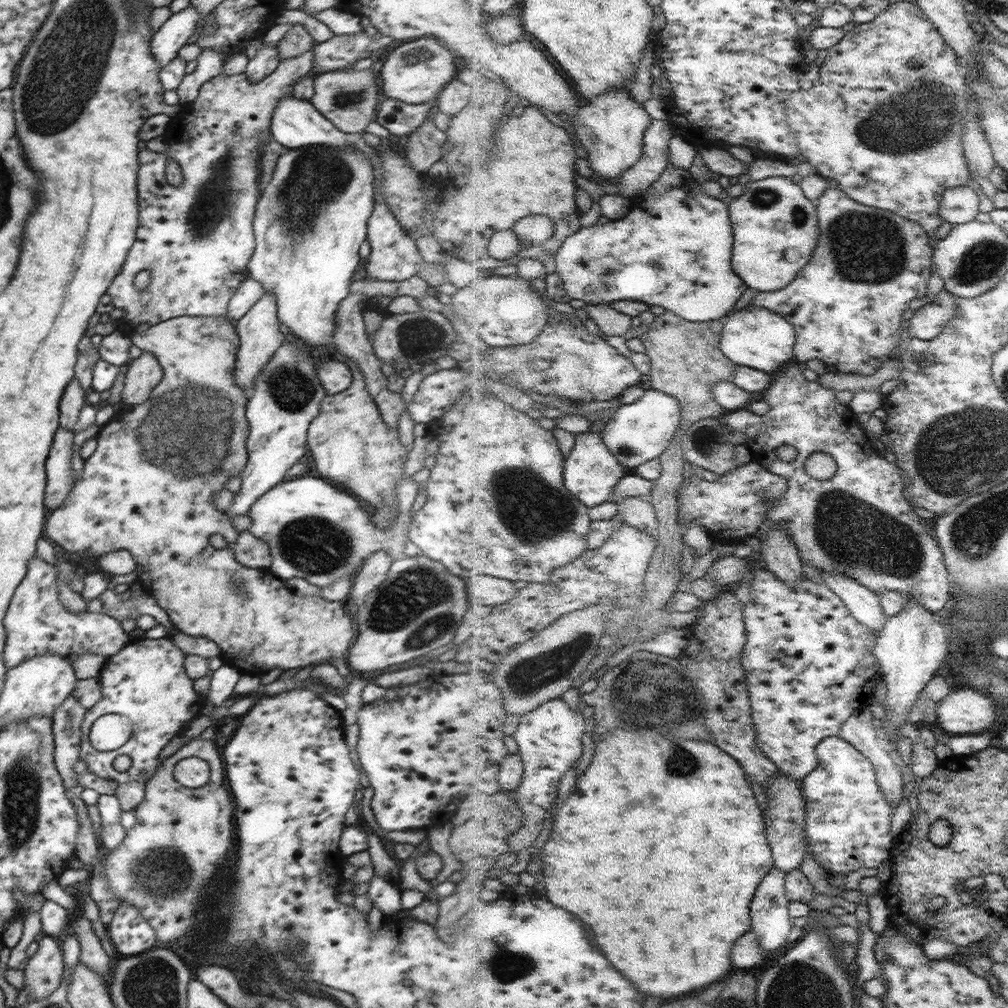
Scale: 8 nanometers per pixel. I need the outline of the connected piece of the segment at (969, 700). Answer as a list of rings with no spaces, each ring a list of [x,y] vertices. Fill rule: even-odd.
[[[959,689],[950,692],[936,704],[936,719],[939,726],[954,735],[980,734],[990,729],[997,720],[1001,721],[1001,708],[993,702],[992,696],[976,689]]]

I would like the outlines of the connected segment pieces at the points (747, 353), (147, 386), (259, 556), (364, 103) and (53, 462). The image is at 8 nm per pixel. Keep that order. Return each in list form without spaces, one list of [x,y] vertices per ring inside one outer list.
[[[748,308],[748,310],[742,310],[738,314],[732,314],[730,318],[725,323],[725,330],[723,332],[722,347],[724,352],[731,358],[736,364],[743,366],[752,366],[752,368],[768,372],[772,374],[773,372],[780,373],[780,370],[784,370],[786,366],[783,364],[788,364],[792,360],[796,360],[794,356],[794,346],[797,346],[797,328],[794,328],[792,322],[788,322],[784,316],[768,310],[768,308]]]
[[[150,352],[131,360],[126,366],[126,380],[122,389],[122,401],[126,404],[142,404],[150,398],[150,392],[162,380],[163,369]]]
[[[240,532],[233,550],[236,560],[248,568],[264,569],[271,566],[272,556],[268,544],[256,538],[252,532]]]
[[[355,65],[353,68],[346,68],[346,70],[332,70],[332,72],[316,75],[313,85],[314,96],[309,101],[315,106],[318,112],[322,113],[342,132],[359,136],[364,132],[368,123],[374,120],[378,104],[378,93],[381,89],[378,87],[376,77],[370,68],[356,70]]]
[[[60,426],[56,430],[50,454],[45,462],[47,485],[45,488],[44,505],[50,512],[63,506],[70,490],[74,488],[76,477],[72,469],[72,456],[74,456],[74,432]]]

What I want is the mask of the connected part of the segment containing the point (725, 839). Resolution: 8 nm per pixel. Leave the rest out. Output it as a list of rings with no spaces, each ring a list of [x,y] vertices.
[[[618,730],[612,732],[612,736],[606,742],[600,741],[596,745],[596,760],[593,758],[592,761],[594,764],[578,779],[577,787],[560,805],[554,830],[543,849],[542,860],[546,860],[543,872],[546,872],[548,878],[550,900],[584,918],[596,930],[598,944],[602,946],[610,962],[646,996],[674,998],[722,980],[736,968],[732,962],[734,944],[753,929],[750,904],[754,902],[762,881],[777,866],[767,836],[766,816],[750,786],[749,774],[736,757],[715,743],[691,739],[674,740],[670,736],[658,734],[658,730]]]

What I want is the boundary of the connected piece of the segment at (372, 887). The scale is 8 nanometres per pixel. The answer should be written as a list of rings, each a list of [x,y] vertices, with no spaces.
[[[374,875],[368,884],[366,896],[385,917],[397,914],[401,908],[401,889],[398,884],[384,875]]]

